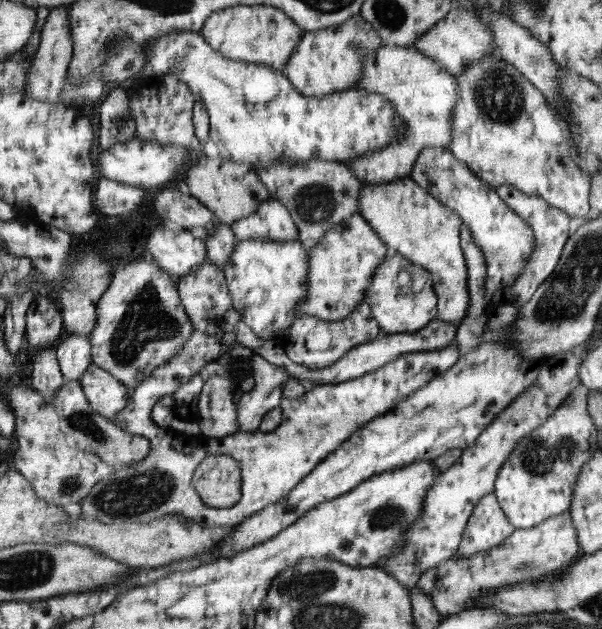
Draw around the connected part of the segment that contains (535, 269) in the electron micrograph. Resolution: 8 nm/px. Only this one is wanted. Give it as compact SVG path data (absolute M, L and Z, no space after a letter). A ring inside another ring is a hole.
M503 184L501 187L496 188L496 192L513 212L516 212L518 216L522 217L529 224L537 240L537 246L535 246L533 258L530 258L529 266L526 266L524 272L521 272L520 279L513 284L512 294L516 296L514 305L520 308L533 298L537 288L545 283L555 272L564 246L569 238L568 230L571 228L572 218L566 212L553 208L548 201L538 196L528 196L528 194L516 189L512 185Z

